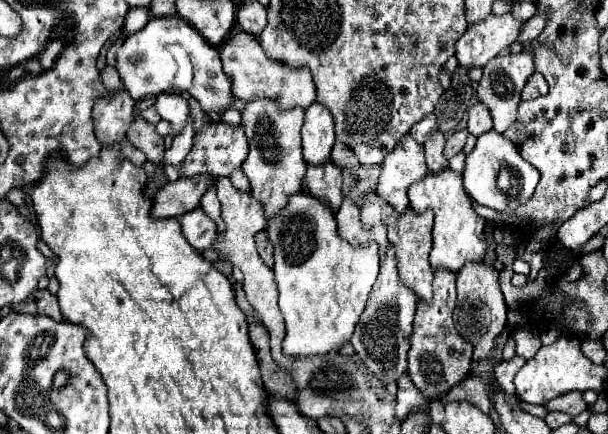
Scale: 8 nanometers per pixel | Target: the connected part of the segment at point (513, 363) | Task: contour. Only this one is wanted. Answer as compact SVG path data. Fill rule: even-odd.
M514 355L510 361L502 361L500 365L494 367L494 373L496 373L496 381L500 383L502 391L508 393L508 395L516 395L516 389L514 389L514 373L526 363L526 359L522 359L520 355Z

